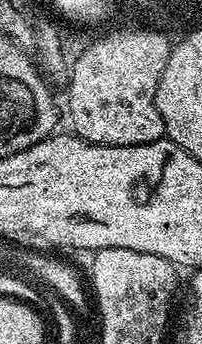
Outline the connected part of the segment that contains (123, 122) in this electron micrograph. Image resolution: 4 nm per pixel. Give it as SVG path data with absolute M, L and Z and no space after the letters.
M152 27L152 29L113 29L110 33L103 34L98 41L91 42L78 55L77 62L74 65L72 62L71 72L67 77L67 80L69 79L69 117L73 120L72 132L84 141L99 143L100 145L138 145L139 143L151 143L152 141L162 140L165 137L165 128L163 127L163 119L155 107L155 91L159 87L159 75L163 75L163 67L167 67L170 44L170 38L157 27Z

